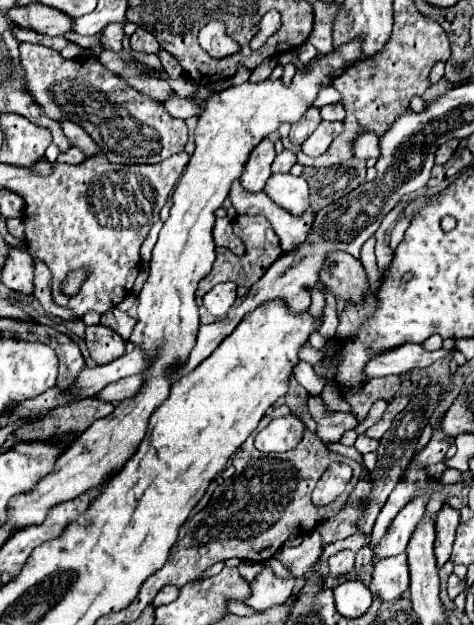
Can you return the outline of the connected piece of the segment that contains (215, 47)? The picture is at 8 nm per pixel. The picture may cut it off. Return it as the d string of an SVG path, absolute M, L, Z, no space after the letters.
M211 21L199 31L199 43L211 57L229 57L239 51L237 43L227 35L223 21Z

